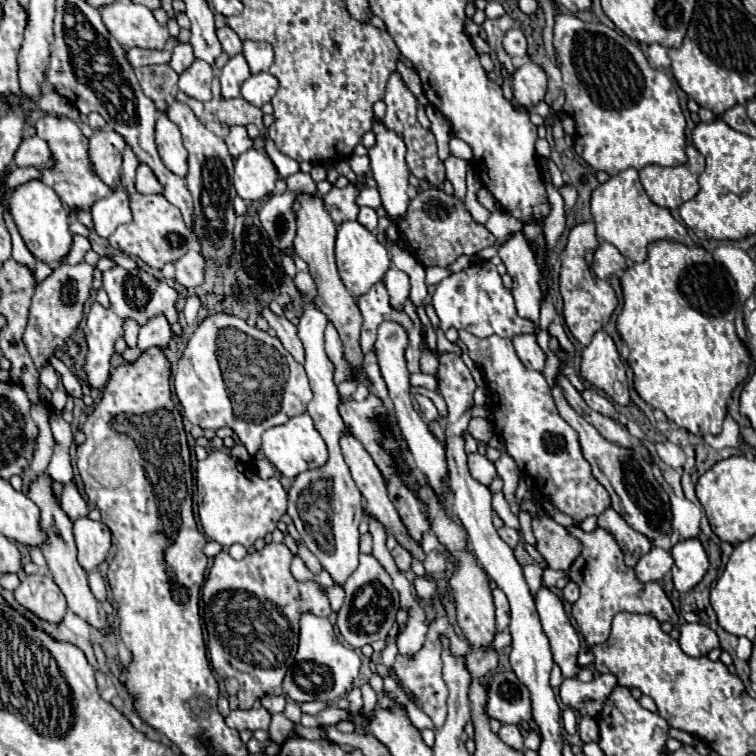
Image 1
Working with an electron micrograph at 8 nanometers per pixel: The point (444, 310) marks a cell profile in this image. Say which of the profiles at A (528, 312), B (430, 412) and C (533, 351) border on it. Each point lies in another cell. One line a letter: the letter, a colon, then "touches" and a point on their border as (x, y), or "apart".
A: touches (519, 314)
B: apart
C: touches (523, 332)

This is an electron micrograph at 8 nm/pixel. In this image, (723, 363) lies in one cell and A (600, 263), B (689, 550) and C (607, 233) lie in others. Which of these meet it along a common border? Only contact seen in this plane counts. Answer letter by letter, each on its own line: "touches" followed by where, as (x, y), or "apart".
A: touches (624, 268)
B: apart
C: touches (652, 242)

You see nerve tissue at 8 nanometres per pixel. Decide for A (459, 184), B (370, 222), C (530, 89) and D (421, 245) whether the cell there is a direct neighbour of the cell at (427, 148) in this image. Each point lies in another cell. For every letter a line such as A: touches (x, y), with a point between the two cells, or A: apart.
A: touches (444, 171)
B: apart
C: apart
D: touches (434, 187)

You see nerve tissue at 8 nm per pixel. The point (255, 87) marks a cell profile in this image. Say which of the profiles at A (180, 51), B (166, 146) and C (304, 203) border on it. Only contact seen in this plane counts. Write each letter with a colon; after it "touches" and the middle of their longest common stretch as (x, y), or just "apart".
A: apart
B: apart
C: apart

